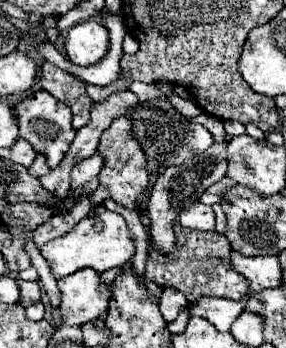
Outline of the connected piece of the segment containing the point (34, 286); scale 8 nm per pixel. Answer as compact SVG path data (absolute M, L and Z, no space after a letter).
M16 280L18 282L18 288L20 288L20 302L24 308L28 308L30 304L38 302L40 300L40 288L38 288L38 282L24 282L24 280Z

